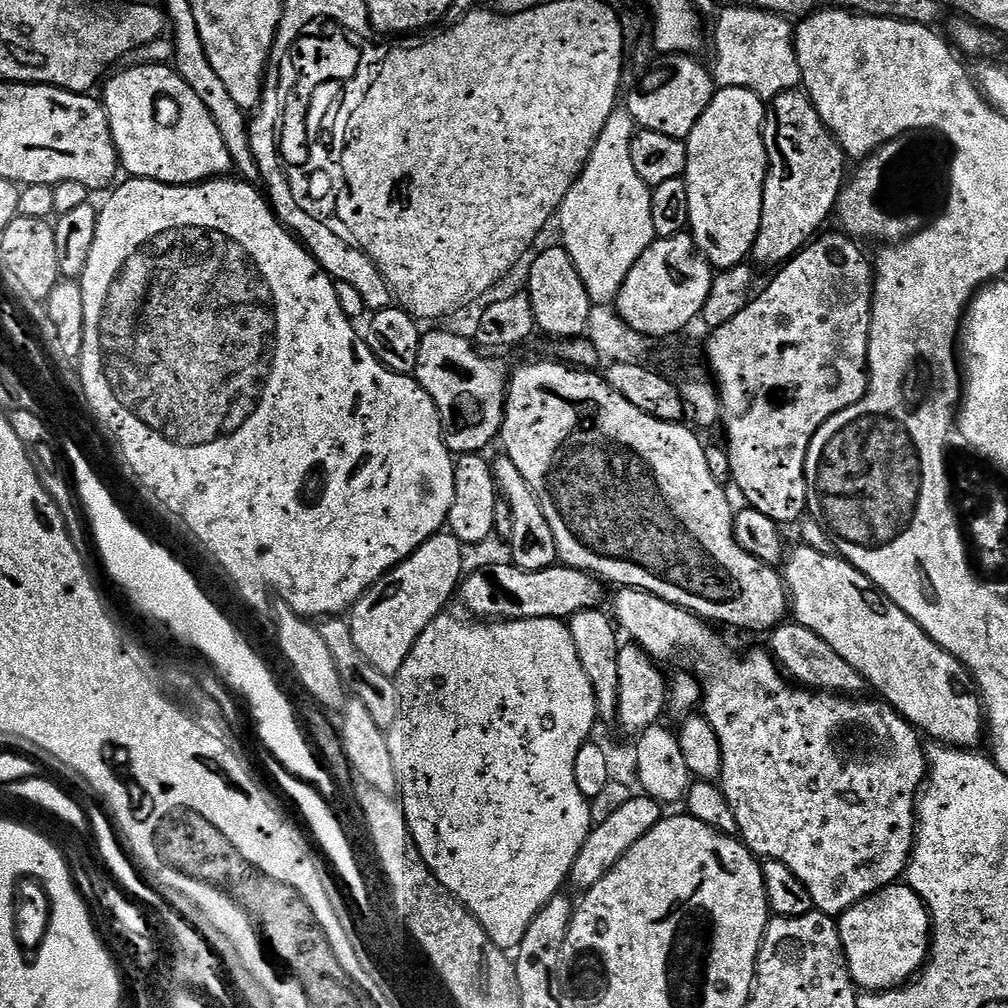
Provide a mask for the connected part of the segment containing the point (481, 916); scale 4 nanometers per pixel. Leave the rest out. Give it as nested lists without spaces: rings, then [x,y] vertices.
[[[438,615],[430,622],[430,626],[426,626],[410,650],[406,662],[402,662],[402,670],[394,677],[400,709],[398,718],[394,718],[394,726],[386,732],[390,758],[394,758],[398,796],[402,801],[404,817],[426,866],[438,878],[438,882],[446,886],[446,890],[450,890],[463,902],[475,920],[484,927],[491,943],[505,950],[516,950],[541,908],[558,895],[563,889],[560,887],[571,877],[574,858],[582,850],[594,827],[591,803],[584,797],[582,790],[578,790],[578,781],[574,779],[574,761],[578,758],[578,750],[589,743],[591,736],[588,735],[592,727],[598,724],[596,699],[590,678],[586,678],[586,670],[582,662],[578,662],[578,650],[574,650],[574,638],[570,638],[565,621],[530,618],[473,622],[471,619],[459,620],[456,616],[448,615]]]

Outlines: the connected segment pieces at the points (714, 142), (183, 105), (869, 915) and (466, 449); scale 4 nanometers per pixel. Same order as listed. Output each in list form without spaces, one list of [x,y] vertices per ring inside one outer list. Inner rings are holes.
[[[720,88],[686,138],[688,161],[682,178],[686,182],[690,202],[688,228],[700,255],[716,270],[741,267],[751,257],[752,247],[760,233],[764,179],[768,173],[768,155],[764,145],[765,111],[765,101],[758,94],[745,88]]]
[[[168,64],[128,66],[108,85],[102,103],[112,131],[118,164],[137,180],[156,180],[159,184],[203,184],[233,171],[230,150],[202,106],[198,94],[186,86],[175,67]]]
[[[906,882],[888,884],[882,890],[867,896],[865,900],[850,906],[840,913],[838,927],[848,972],[852,975],[852,983],[857,989],[866,992],[889,992],[892,988],[900,988],[907,985],[927,961],[932,939],[932,918],[922,898],[914,894],[914,890]]]
[[[425,331],[420,337],[420,349],[418,350],[418,366],[415,370],[416,381],[426,390],[426,394],[430,394],[430,398],[436,407],[436,413],[440,415],[440,422],[444,425],[444,445],[448,451],[453,454],[480,454],[485,450],[484,447],[491,442],[492,439],[501,435],[504,426],[504,401],[508,398],[508,381],[510,379],[509,369],[504,369],[504,364],[500,360],[491,360],[491,355],[485,354],[471,339],[468,340],[464,336],[459,336],[456,332],[428,332]]]

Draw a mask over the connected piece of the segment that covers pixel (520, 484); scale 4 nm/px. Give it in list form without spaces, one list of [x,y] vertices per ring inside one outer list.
[[[503,454],[497,456],[497,460],[491,461],[492,473],[496,479],[496,486],[503,503],[513,514],[511,533],[506,541],[506,547],[512,551],[511,563],[527,572],[551,568],[558,560],[554,530],[550,530],[550,522],[546,522],[546,514],[542,514],[542,506],[538,502],[534,490],[530,490],[526,478],[522,478],[518,466],[514,466],[514,462],[510,462],[508,456]]]

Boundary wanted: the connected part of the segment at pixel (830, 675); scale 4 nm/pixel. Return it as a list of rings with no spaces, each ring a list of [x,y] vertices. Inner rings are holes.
[[[784,622],[771,631],[770,651],[773,659],[795,683],[810,690],[835,691],[846,694],[858,694],[864,690],[866,681],[825,639],[814,634],[808,627],[795,622]]]

